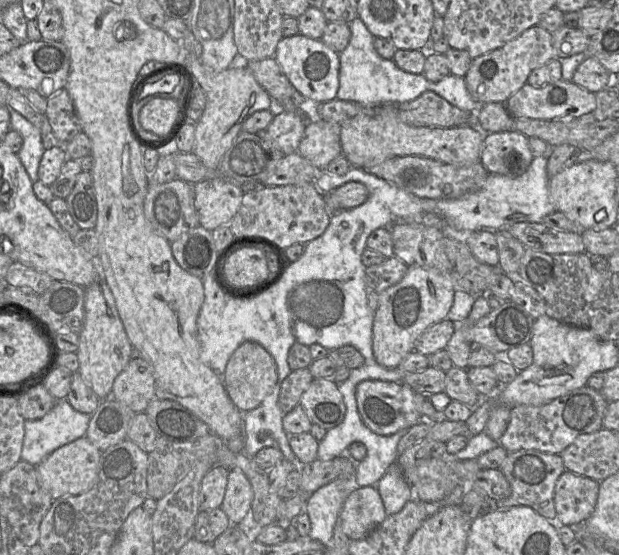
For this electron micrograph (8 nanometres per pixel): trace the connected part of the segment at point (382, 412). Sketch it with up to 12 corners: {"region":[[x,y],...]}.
{"region":[[402,382],[356,387],[363,423],[392,435],[421,420]]}

